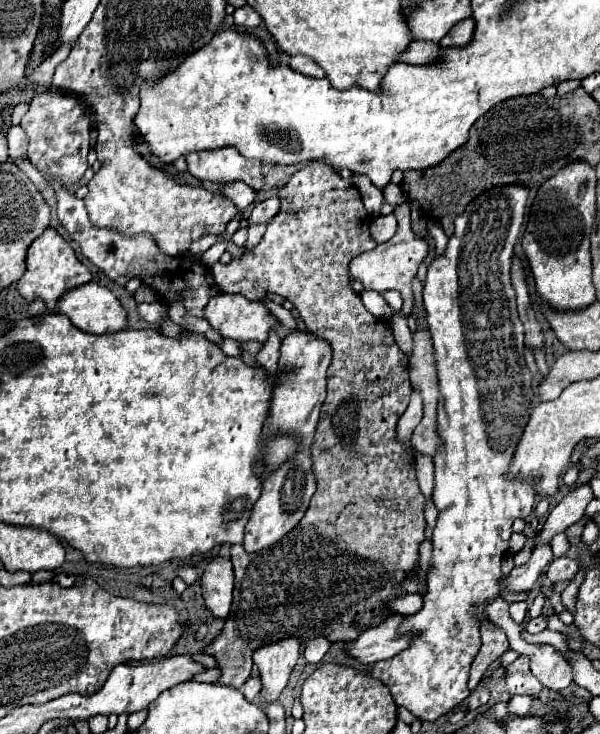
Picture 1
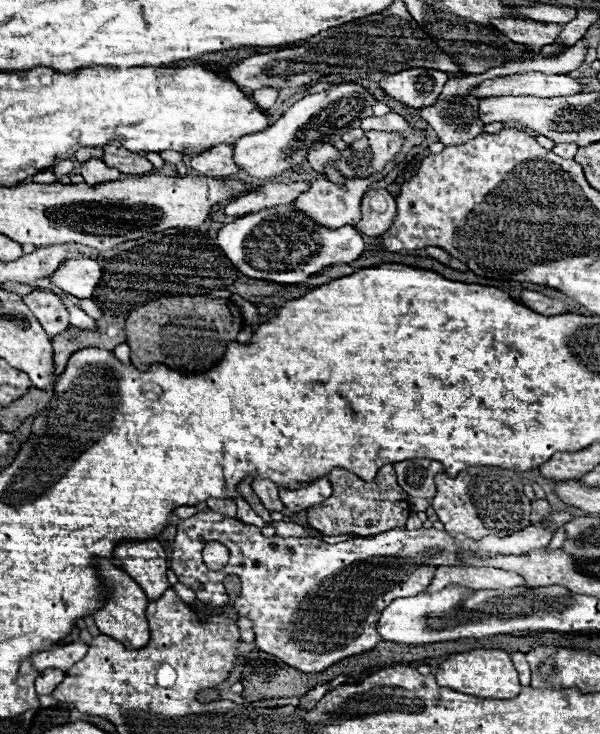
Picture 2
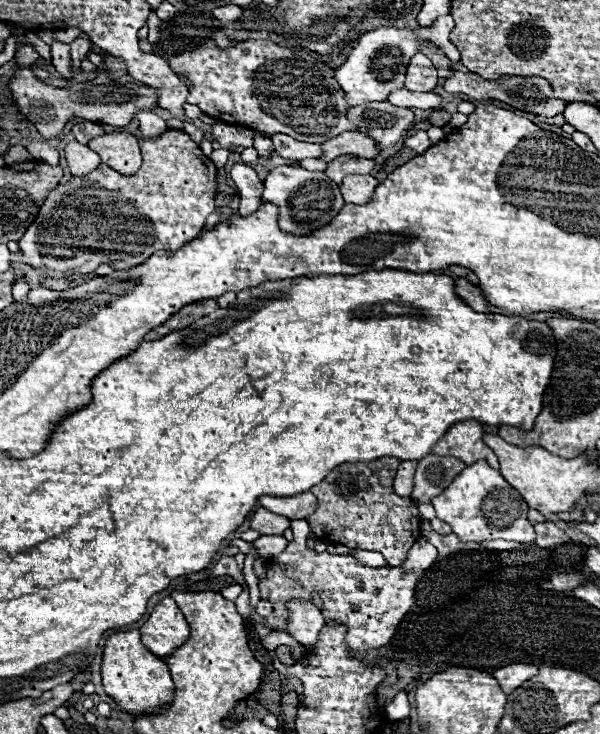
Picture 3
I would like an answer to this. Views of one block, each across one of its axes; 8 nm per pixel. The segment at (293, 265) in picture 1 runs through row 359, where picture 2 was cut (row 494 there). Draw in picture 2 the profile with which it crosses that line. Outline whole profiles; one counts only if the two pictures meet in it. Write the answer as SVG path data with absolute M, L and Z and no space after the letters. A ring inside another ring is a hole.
M392 464L382 466L372 482L360 480L346 468L332 468L328 474L332 482L332 496L326 498L322 504L308 508L308 524L320 530L324 536L342 536L342 534L356 534L356 536L374 536L386 530L404 528L406 518L410 514L408 508L408 494L398 486L396 472Z

